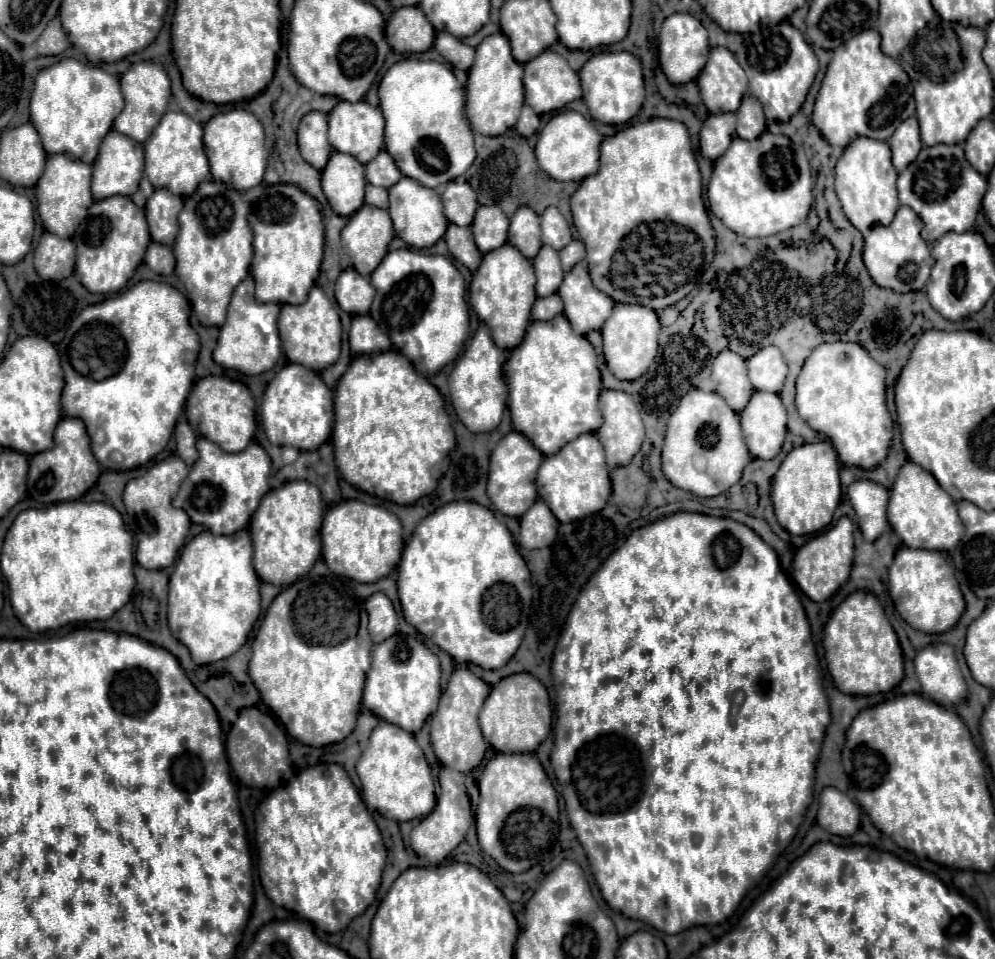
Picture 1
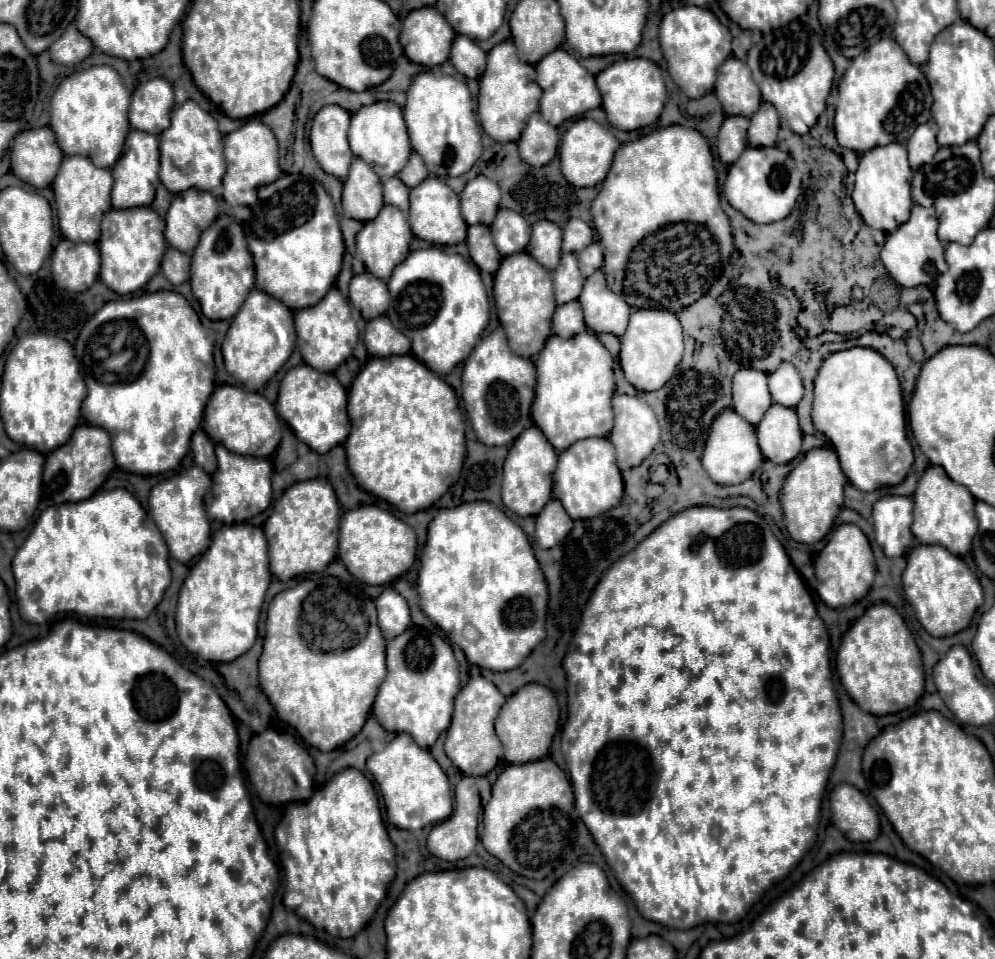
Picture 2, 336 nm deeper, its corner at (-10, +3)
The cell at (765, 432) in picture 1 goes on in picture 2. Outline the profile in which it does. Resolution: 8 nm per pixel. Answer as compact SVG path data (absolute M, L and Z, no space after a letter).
M774 403L756 425L756 431L760 451L772 463L790 463L800 453L802 431L792 407Z

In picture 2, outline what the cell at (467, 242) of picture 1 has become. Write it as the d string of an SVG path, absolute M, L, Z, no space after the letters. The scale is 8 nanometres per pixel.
M476 225L476 227L468 227L468 237L466 237L468 249L470 249L470 257L472 261L478 265L480 271L486 273L494 273L500 265L500 253L494 247L490 229L484 225Z

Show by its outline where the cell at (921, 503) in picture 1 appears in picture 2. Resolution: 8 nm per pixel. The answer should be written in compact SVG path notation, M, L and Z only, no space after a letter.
M930 465L920 477L912 499L914 499L912 533L918 543L942 545L948 547L948 551L952 551L954 555L966 555L970 551L972 539L978 529L976 515L974 515L976 499L964 485L958 485L952 479L948 479L942 467Z

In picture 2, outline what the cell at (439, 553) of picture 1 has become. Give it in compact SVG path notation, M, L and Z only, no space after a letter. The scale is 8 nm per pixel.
M472 501L454 509L438 511L428 525L428 539L420 557L416 589L420 595L420 609L446 633L454 645L464 651L472 665L492 671L516 669L544 639L548 589L542 569L522 527L488 501Z

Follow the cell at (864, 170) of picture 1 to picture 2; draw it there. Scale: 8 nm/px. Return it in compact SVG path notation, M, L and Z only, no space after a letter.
M890 143L862 153L856 171L852 201L856 205L856 211L864 219L864 223L872 229L880 229L886 233L892 233L902 223L906 223L912 209L910 181L912 181L912 171L908 165L906 143Z

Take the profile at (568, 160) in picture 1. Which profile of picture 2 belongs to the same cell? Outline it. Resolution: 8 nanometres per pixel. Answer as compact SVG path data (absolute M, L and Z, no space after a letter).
M576 119L568 131L562 137L562 145L560 145L560 169L562 175L568 179L568 183L572 183L574 187L594 187L598 183L604 181L610 165L612 165L612 157L616 153L616 149L620 147L618 139L604 129L598 121L594 119Z

